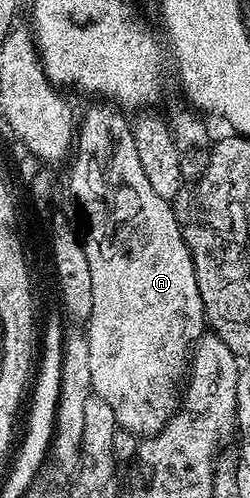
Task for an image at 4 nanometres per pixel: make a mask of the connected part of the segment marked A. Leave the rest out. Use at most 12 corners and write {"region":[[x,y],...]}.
{"region":[[87,108],[93,394],[158,435],[207,331],[126,112]]}

